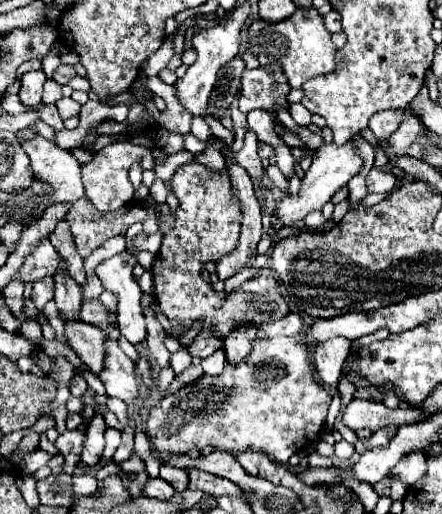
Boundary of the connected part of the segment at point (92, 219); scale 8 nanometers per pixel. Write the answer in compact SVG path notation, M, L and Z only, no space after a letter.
M80 198L72 204L66 222L70 224L70 232L74 234L74 242L82 258L88 258L104 240L124 234L134 222L144 222L144 218L146 212L138 202L130 202L122 210L104 214L98 212L88 198Z

